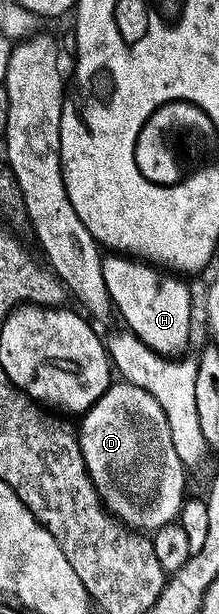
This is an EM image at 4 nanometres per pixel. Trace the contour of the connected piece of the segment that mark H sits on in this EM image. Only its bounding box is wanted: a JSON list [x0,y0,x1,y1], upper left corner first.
[103,255,191,359]

